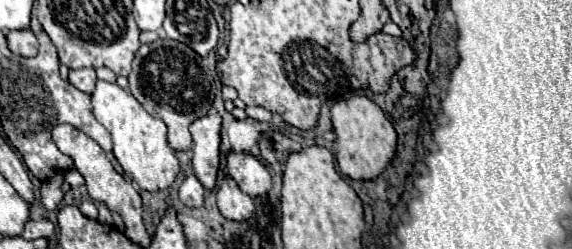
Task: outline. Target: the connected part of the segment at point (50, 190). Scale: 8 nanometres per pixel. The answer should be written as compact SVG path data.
M60 171L53 178L42 183L40 201L48 211L56 210L63 200L61 185L64 182L64 175L65 171Z

